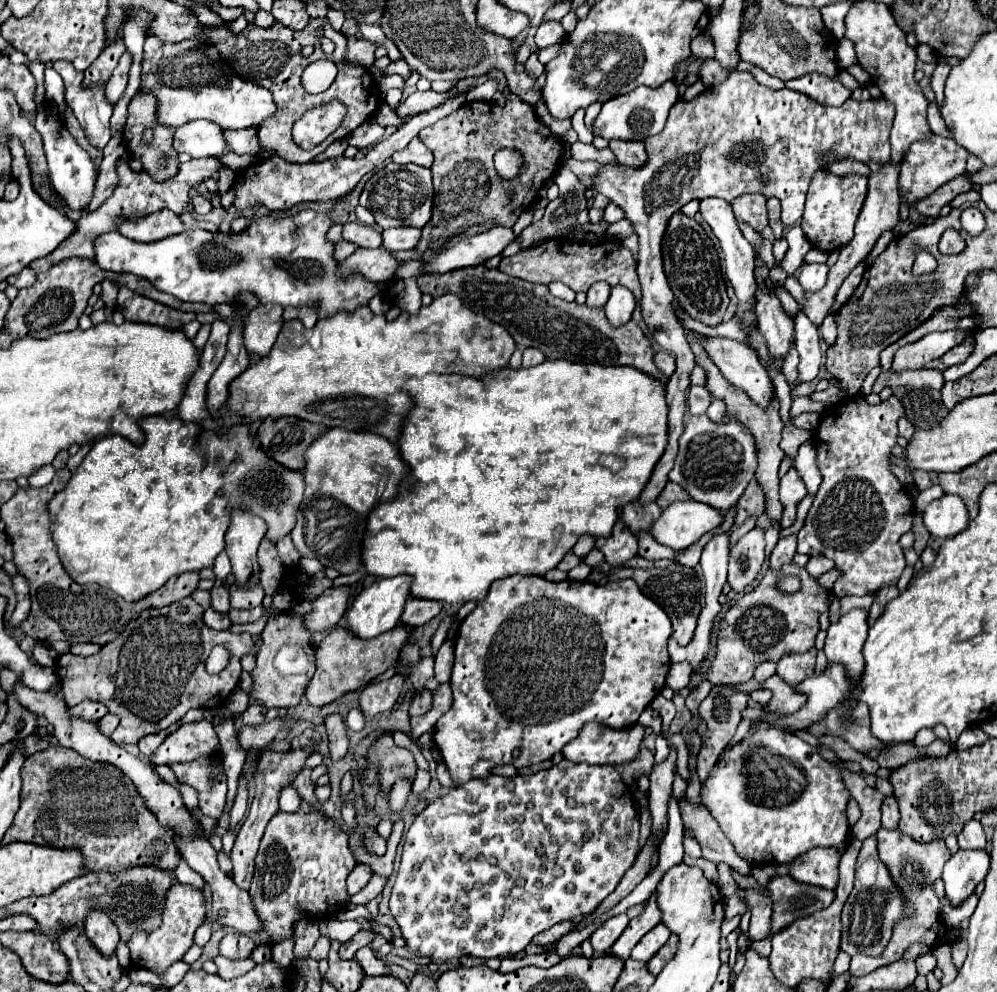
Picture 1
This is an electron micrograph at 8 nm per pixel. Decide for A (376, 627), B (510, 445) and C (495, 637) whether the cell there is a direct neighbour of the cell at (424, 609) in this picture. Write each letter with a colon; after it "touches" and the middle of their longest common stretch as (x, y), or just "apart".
A: touches (403, 609)
B: touches (427, 599)
C: apart

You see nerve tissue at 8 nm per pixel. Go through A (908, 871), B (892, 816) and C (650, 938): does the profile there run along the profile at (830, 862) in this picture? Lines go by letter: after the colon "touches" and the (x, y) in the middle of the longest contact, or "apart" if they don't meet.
A: apart
B: apart
C: apart

